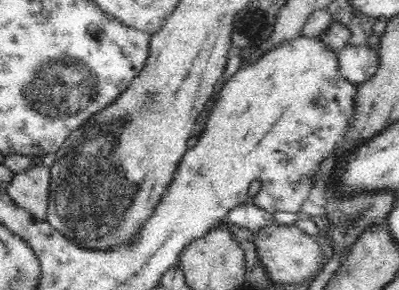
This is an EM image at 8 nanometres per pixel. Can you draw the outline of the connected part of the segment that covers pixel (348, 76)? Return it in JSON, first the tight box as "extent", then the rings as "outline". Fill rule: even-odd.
{"extent":[337,45,378,85],"outline":[[[348,45],[337,54],[337,65],[344,79],[360,85],[371,78],[378,69],[377,48],[368,45]]]}

